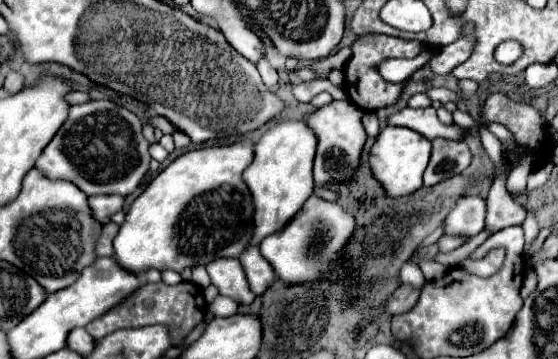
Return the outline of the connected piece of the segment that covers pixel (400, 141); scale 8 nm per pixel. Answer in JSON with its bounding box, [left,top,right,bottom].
[368,126,430,196]

